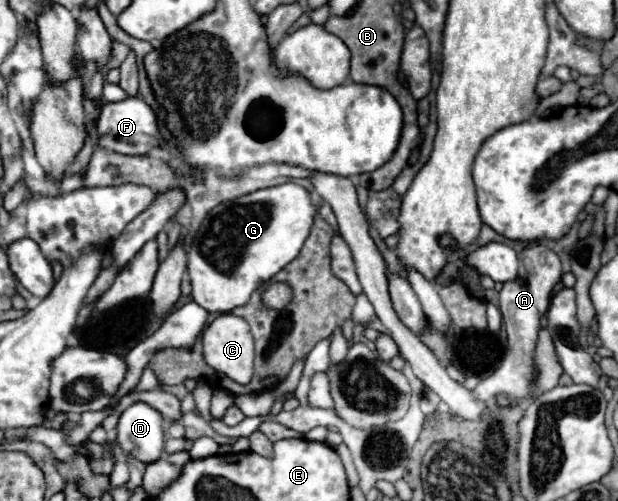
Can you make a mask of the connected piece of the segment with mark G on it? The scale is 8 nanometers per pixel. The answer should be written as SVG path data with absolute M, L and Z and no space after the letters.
M284 183L278 187L258 189L254 193L216 205L204 217L198 229L198 241L194 239L186 253L188 275L192 283L192 299L206 311L214 311L214 313L230 313L234 307L246 305L252 291L256 291L266 281L270 281L272 275L276 275L282 267L286 267L298 255L298 251L302 249L310 233L316 213L318 209L312 203L310 193L296 183Z

